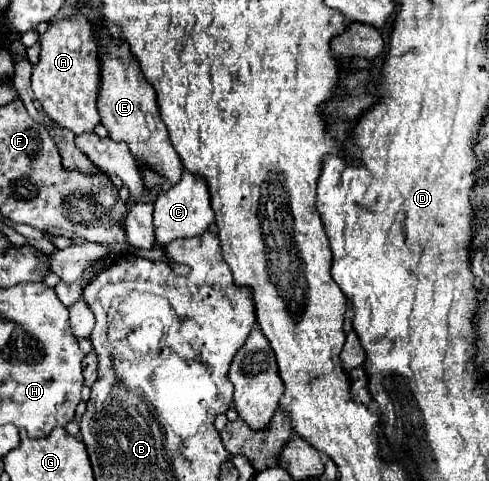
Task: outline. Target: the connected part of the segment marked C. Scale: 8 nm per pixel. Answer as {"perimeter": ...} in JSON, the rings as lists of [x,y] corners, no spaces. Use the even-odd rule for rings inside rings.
{"perimeter":[[[182,172],[180,182],[164,190],[154,204],[154,232],[156,242],[154,248],[164,248],[176,238],[188,238],[198,236],[200,232],[206,232],[208,226],[214,222],[212,206],[208,204],[208,186],[200,176],[192,176],[192,172]]]}

